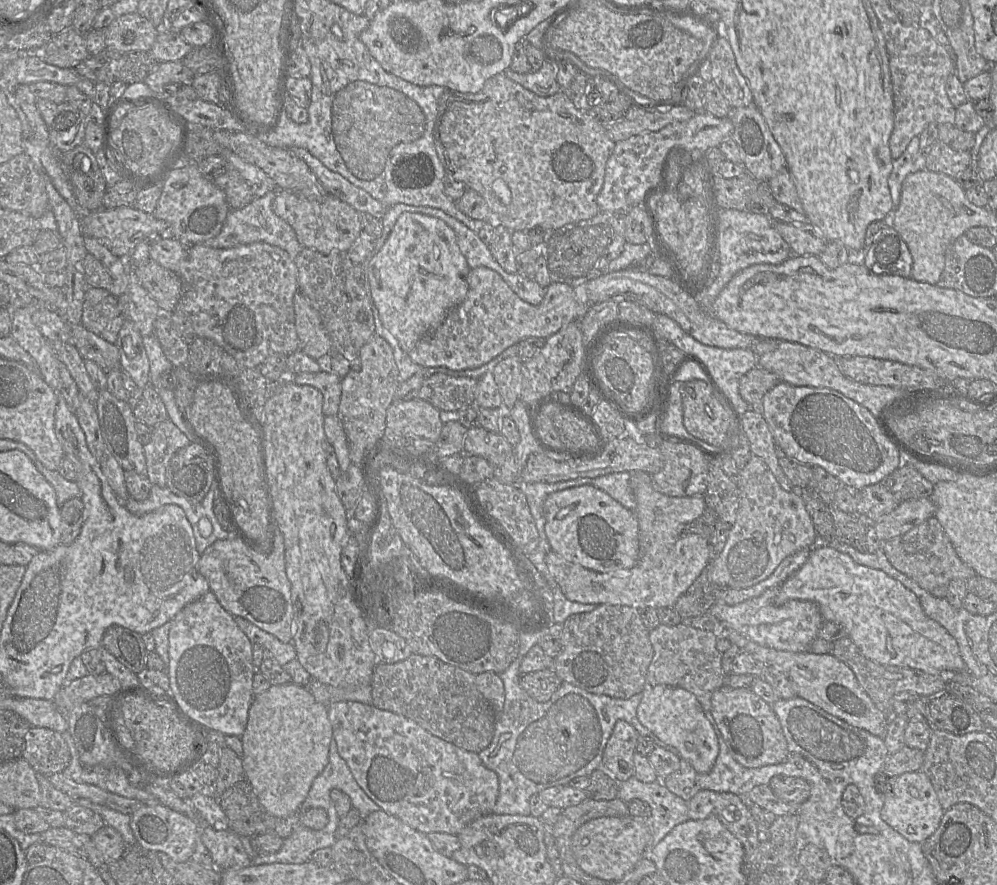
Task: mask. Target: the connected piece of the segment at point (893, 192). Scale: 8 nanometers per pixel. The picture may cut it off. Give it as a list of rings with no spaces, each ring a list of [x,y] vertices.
[[[919,136],[912,138],[903,154],[892,161],[888,187],[894,209],[899,205],[902,182],[907,175],[926,169],[925,154],[921,151]]]

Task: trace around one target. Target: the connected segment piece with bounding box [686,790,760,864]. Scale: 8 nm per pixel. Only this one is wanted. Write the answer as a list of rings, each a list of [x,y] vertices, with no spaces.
[[[699,790],[689,801],[689,820],[703,820],[710,815],[716,816],[719,821],[731,832],[744,848],[744,864],[749,864],[753,854],[759,846],[757,823],[740,796],[728,792],[715,792],[711,790]]]

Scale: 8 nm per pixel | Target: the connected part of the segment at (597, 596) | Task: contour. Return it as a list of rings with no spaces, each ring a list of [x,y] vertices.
[[[697,534],[682,535],[670,550],[662,564],[644,570],[637,565],[631,569],[598,573],[579,564],[566,561],[550,551],[545,562],[564,596],[572,602],[595,605],[629,606],[644,608],[673,608],[678,598],[692,585],[712,559],[710,543]]]

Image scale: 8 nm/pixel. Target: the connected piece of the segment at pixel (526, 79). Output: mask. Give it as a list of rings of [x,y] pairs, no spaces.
[[[545,58],[543,65],[538,71],[521,74],[508,67],[503,73],[509,79],[540,97],[552,96],[561,90],[556,81],[557,62],[549,58]]]

